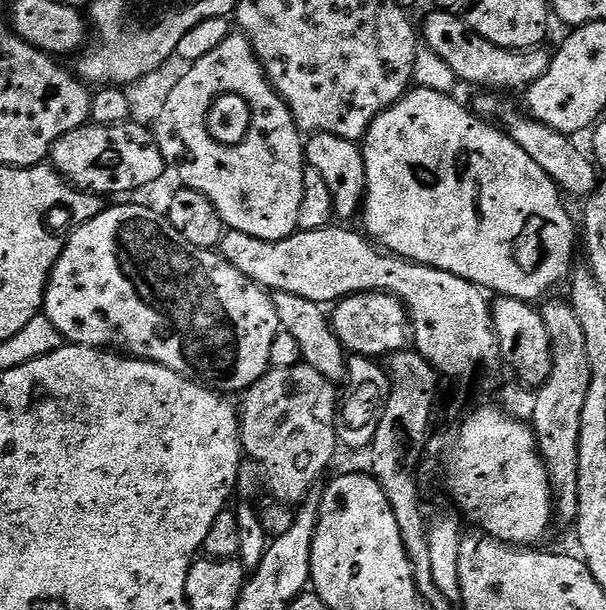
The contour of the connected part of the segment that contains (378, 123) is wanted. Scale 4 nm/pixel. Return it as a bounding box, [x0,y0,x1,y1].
[360,86,576,300]

